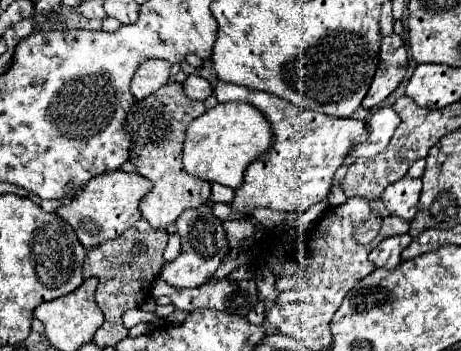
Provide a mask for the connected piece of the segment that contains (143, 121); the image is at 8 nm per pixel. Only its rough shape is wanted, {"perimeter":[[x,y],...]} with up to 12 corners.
{"perimeter":[[168,82],[132,106],[130,162],[154,188],[140,202],[156,230],[210,200],[182,146],[204,104]]}

